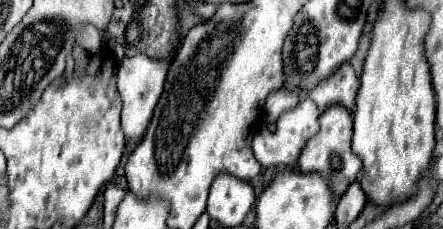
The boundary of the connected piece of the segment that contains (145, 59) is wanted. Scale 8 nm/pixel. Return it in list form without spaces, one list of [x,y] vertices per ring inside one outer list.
[[[138,54],[135,57],[125,57],[117,67],[117,89],[121,93],[123,99],[123,115],[121,115],[121,123],[123,123],[123,133],[127,139],[139,141],[151,121],[153,109],[159,101],[159,95],[163,91],[163,83],[167,77],[167,69],[169,69],[169,59],[157,60],[150,59],[148,56]]]

